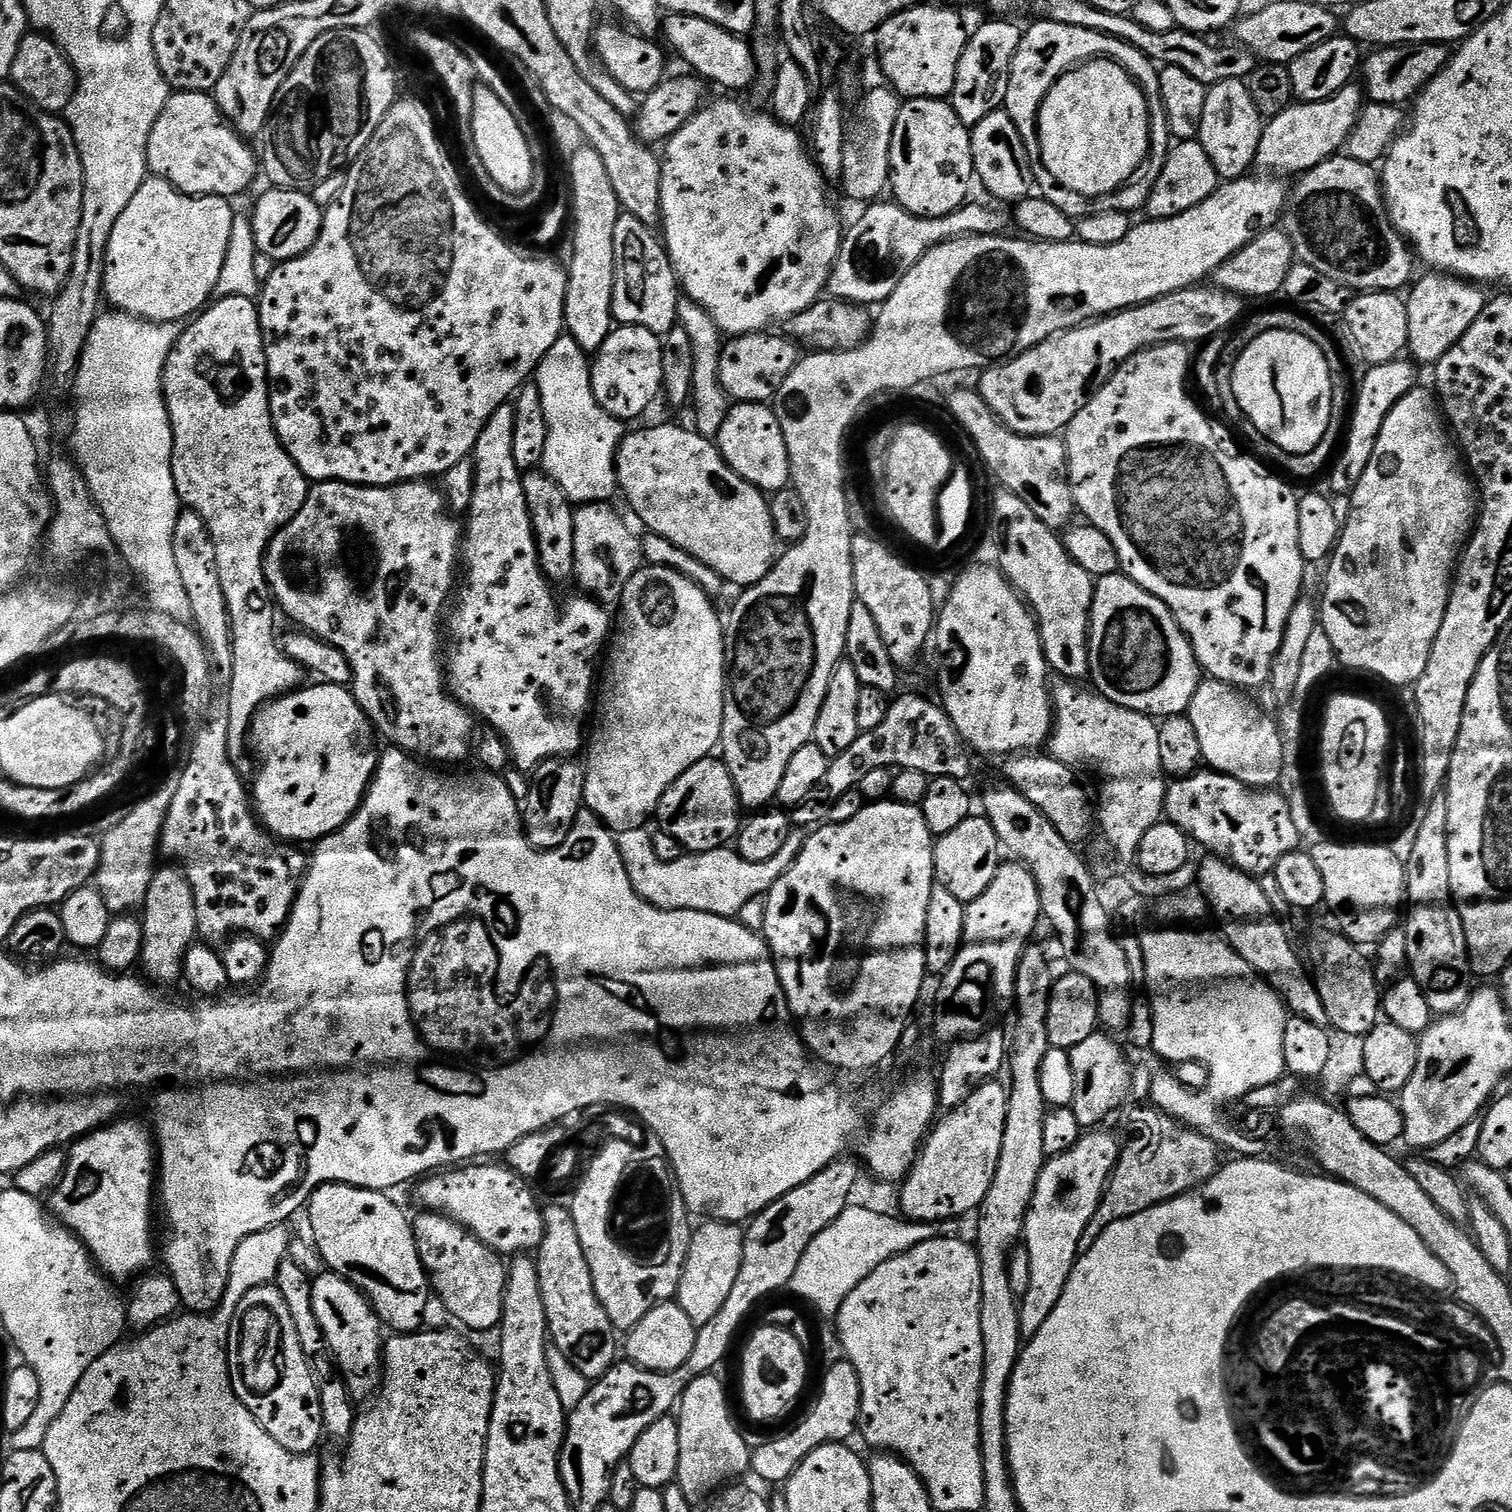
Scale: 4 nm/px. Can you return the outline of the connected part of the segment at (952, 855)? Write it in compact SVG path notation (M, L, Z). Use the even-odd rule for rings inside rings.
M983 814L968 816L959 826L954 826L950 834L939 837L934 844L935 883L946 886L946 890L950 890L950 894L954 894L954 898L964 905L986 894L986 886L994 882L994 874L998 874L1001 863L1000 839L998 834L994 834L992 823Z

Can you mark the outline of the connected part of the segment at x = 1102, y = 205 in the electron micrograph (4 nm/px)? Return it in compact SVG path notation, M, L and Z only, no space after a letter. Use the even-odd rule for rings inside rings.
M1096 36L1094 42L1101 48L1099 50L1101 53L1111 53L1113 57L1118 58L1125 71L1132 76L1132 79L1135 80L1138 87L1144 92L1146 106L1149 110L1149 130L1154 134L1154 139L1149 146L1148 156L1142 162L1140 168L1136 169L1133 176L1125 184L1121 185L1116 192L1108 193L1102 197L1083 197L1082 194L1076 194L1073 190L1064 188L1054 179L1044 178L1041 184L1039 181L1038 188L1042 196L1050 201L1050 203L1053 203L1058 209L1064 211L1067 216L1073 218L1093 216L1094 214L1102 214L1103 212L1136 214L1139 208L1141 211L1147 205L1150 198L1150 190L1154 190L1154 182L1158 182L1158 174L1162 174L1164 157L1167 156L1170 147L1168 119L1164 113L1162 98L1160 97L1160 78L1152 61L1147 60L1137 48L1131 48L1128 44L1121 44L1119 42L1113 43L1107 36ZM1111 48L1113 53L1110 52Z

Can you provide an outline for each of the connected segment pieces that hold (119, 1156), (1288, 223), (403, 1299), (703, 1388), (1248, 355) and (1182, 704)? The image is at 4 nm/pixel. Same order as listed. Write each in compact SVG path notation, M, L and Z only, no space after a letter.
M117 1118L111 1124L103 1128L98 1128L96 1131L90 1132L80 1140L75 1141L71 1145L70 1151L66 1156L64 1175L60 1177L59 1184L55 1185L50 1193L50 1201L52 1200L52 1208L50 1204L51 1215L59 1223L63 1224L68 1231L75 1234L81 1243L84 1244L89 1256L92 1257L93 1261L98 1265L99 1271L105 1277L111 1278L113 1281L128 1279L131 1281L133 1278L139 1277L145 1270L151 1269L148 1267L151 1266L152 1259L155 1256L157 1259L158 1256L157 1245L156 1248L152 1245L152 1204L154 1208L154 1193L158 1188L158 1149L154 1143L154 1136L150 1131L149 1125L145 1121L143 1124L140 1120L123 1120L123 1118Z
M1337 154L1303 173L1295 184L1296 189L1291 189L1282 217L1282 230L1290 238L1299 263L1314 266L1314 270L1334 278L1334 282L1352 289L1356 294L1399 293L1413 283L1412 271L1418 265L1417 257L1408 241L1392 225L1388 205L1384 203L1382 180L1373 165L1358 162L1347 154Z
M324 1184L321 1188L316 1188L314 1194L309 1198L306 1205L308 1212L308 1224L312 1227L312 1240L316 1243L316 1248L320 1251L322 1259L328 1263L327 1267L336 1275L341 1276L343 1280L352 1283L359 1292L363 1292L364 1297L372 1303L372 1311L384 1324L392 1327L391 1331L396 1334L407 1334L410 1332L421 1331L425 1327L424 1315L428 1312L428 1296L430 1300L430 1281L428 1273L424 1270L424 1263L420 1261L418 1246L416 1245L416 1235L412 1232L413 1221L408 1220L408 1216L391 1200L388 1192L375 1192L369 1188L356 1188L352 1184Z
M709 1374L690 1382L678 1405L680 1465L675 1483L694 1506L699 1505L699 1500L707 1501L713 1494L719 1493L725 1485L735 1481L732 1480L735 1476L742 1475L744 1471L747 1473L752 1463L750 1444L748 1448L743 1434L732 1425L728 1392L718 1377Z
M1286 330L1267 332L1247 341L1243 347L1240 357L1232 364L1232 389L1246 418L1254 422L1254 426L1258 426L1258 430L1273 449L1293 452L1299 456L1316 451L1324 443L1332 413L1330 366L1326 366L1326 357L1322 350L1318 350L1318 346L1314 346L1314 342L1310 342L1310 338L1306 338L1301 332Z
M1120 572L1099 577L1099 579L1095 581L1095 585L1096 593L1092 599L1092 618L1088 630L1088 670L1091 683L1094 685L1096 691L1101 692L1110 702L1114 702L1118 706L1122 706L1131 712L1141 712L1143 716L1167 718L1169 716L1185 715L1190 706L1190 698L1194 698L1194 690L1199 686L1202 679L1202 669L1200 663L1196 660L1192 643L1188 641L1188 636L1180 628L1180 624L1174 618L1174 614L1157 596L1150 594L1146 590L1142 590L1142 586L1138 586L1128 576Z

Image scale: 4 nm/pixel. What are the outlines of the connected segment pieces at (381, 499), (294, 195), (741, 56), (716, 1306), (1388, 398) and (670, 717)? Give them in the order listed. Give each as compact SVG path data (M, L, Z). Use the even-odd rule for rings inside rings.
M338 480L313 483L309 487L308 500L302 510L298 510L294 519L281 528L276 537L268 543L268 550L264 553L264 573L279 611L283 615L285 612L294 623L301 624L299 627L305 633L311 633L317 639L332 644L345 656L352 668L350 691L359 702L360 709L372 721L375 731L383 739L385 736L389 745L402 748L413 757L423 758L425 761L460 764L467 756L469 759L474 748L474 717L464 705L456 701L455 696L446 687L446 664L442 659L442 648L440 652L440 632L442 636L442 621L449 607L448 595L451 592L453 595L458 584L458 565L462 560L462 524L461 521L460 524L456 521L459 519L446 507L443 491L432 484L435 483L413 480L407 484L394 484L390 488L366 488L359 484L341 484ZM380 620L384 620L384 632L376 636L376 624L380 624Z
M291 188L267 189L256 200L256 209L250 215L256 250L261 257L269 256L272 262L293 260L306 254L314 246L324 225L324 212L304 190Z
M668 14L662 20L662 34L668 38L669 44L677 54L689 64L691 71L705 81L713 80L724 88L733 88L740 92L757 83L758 69L753 45L747 39L728 32L725 28L714 26L714 22L706 22L706 18Z
M709 1220L701 1224L704 1225L699 1225L692 1233L690 1250L676 1295L680 1308L696 1327L710 1322L730 1296L731 1287L741 1269L744 1245L744 1232L739 1225Z
M1397 358L1385 364L1374 364L1367 369L1360 388L1354 392L1354 407L1350 412L1350 419L1346 424L1346 439L1343 441L1344 449L1339 449L1332 468L1332 489L1338 495L1352 495L1352 491L1362 482L1362 474L1366 474L1366 466L1370 466L1370 458L1374 454L1374 446L1378 434L1382 430L1382 422L1394 410L1394 406L1406 394L1410 394L1412 388L1417 387L1417 365L1408 358Z
M651 566L641 567L640 571L634 574L634 578L630 578L630 582L626 586L626 590L624 591L623 596L620 597L618 601L618 609L620 608L620 612L624 615L624 621L617 623L614 628L614 644L616 640L616 649L613 650L612 653L609 651L606 656L606 664L608 660L608 673L603 673L602 683L598 688L598 708L600 704L600 725L597 726L596 729L591 729L590 739L586 744L586 753L588 752L588 760L586 759L586 767L584 769L584 803L583 807L587 809L587 811L593 812L600 820L603 820L604 827L608 829L609 832L613 834L619 834L625 832L626 830L638 830L639 828L645 827L649 822L650 817L655 813L656 809L660 807L660 799L662 798L662 794L666 789L669 788L671 784L674 783L676 779L679 778L682 774L686 774L686 770L690 770L690 766L694 766L700 760L707 760L709 757L713 755L717 751L720 735L722 734L722 718L724 717L724 682L726 679L726 669L724 666L724 630L725 625L722 623L722 616L719 616L716 613L716 608L714 605L713 597L707 596L698 585L694 582L690 582L690 578L686 578L682 574L678 574L674 570L670 570L669 568L653 568Z

